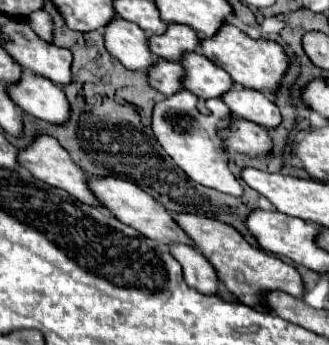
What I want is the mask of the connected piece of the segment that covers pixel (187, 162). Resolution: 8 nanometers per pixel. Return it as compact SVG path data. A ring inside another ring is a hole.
M181 89L177 93L173 93L171 97L165 97L163 101L155 103L153 107L153 117L151 117L151 129L153 135L157 137L157 141L161 143L161 147L165 149L165 153L199 185L217 189L221 193L229 193L229 195L241 195L241 183L237 181L237 177L229 171L227 167L227 157L225 157L225 147L223 141L217 135L217 129L227 125L231 111L227 109L227 105L223 105L219 99L211 101L211 117L203 115L203 111L199 109L201 99L187 91Z

